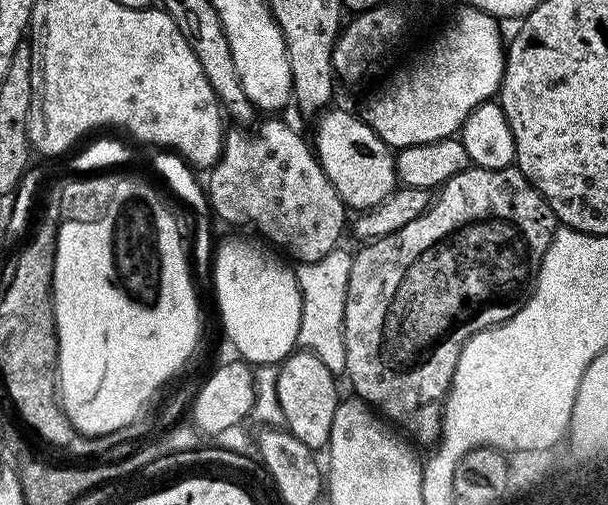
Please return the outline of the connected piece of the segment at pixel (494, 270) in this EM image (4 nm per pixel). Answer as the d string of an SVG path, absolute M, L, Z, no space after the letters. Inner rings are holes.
M471 165L469 169L452 176L440 187L436 194L436 201L426 213L416 216L416 220L404 224L404 228L388 236L375 238L373 242L359 245L358 254L356 250L352 257L352 272L348 272L348 296L344 304L344 328L342 329L346 349L344 369L350 377L350 386L354 389L351 391L367 406L377 411L383 419L389 420L395 427L403 426L407 430L405 433L415 443L437 443L442 432L442 411L446 404L446 395L450 393L450 385L454 379L456 364L460 360L462 346L473 334L478 334L481 330L491 330L492 327L499 326L501 322L516 316L522 303L534 291L538 269L552 244L554 231L559 229L559 226L560 223L554 217L552 208L544 200L544 196L513 165L499 170Z

